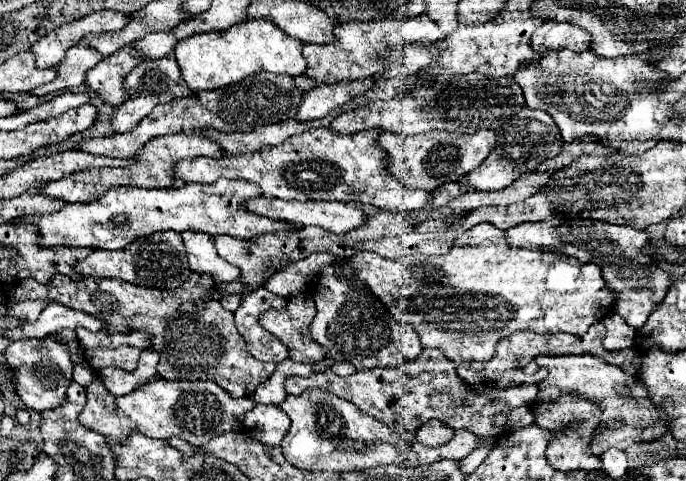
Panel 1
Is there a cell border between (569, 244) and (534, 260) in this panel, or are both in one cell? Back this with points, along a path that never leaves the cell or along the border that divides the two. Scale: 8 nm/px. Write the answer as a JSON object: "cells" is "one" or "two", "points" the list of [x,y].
{"cells":"two","points":[[506,230],[506,240],[511,247],[564,253],[566,256],[576,257],[579,261],[597,264],[601,268],[603,279],[607,284]]}

